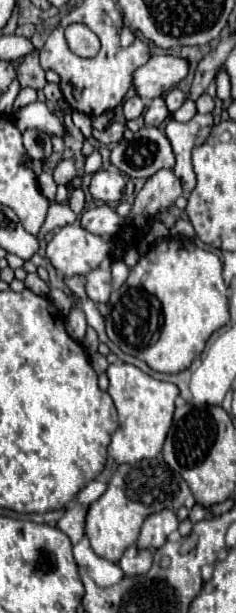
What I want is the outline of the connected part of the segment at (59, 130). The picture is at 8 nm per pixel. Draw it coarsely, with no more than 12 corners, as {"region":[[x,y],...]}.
{"region":[[36,101],[16,113],[20,131],[40,129],[64,137],[66,127],[44,103]]}

